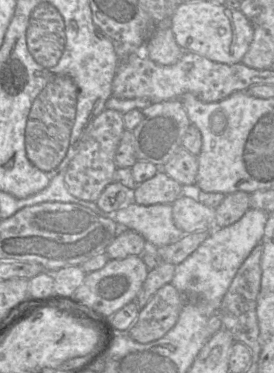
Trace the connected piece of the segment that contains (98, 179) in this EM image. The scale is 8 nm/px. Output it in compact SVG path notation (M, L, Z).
M104 109L88 126L85 138L65 169L66 188L74 197L96 202L103 190L114 182L115 154L125 131L123 115L114 109Z

